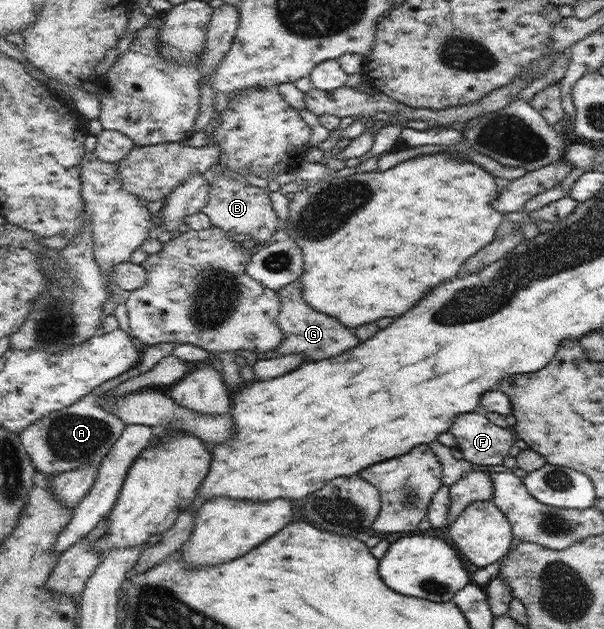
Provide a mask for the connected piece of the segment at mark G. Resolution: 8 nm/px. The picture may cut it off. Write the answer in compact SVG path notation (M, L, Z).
M295 280L277 291L281 300L278 324L284 338L275 348L274 356L281 354L303 354L305 361L320 361L330 357L337 357L340 352L350 350L360 344L356 333L350 328L342 326L336 318L321 313L312 308L303 297L303 286L300 280Z

